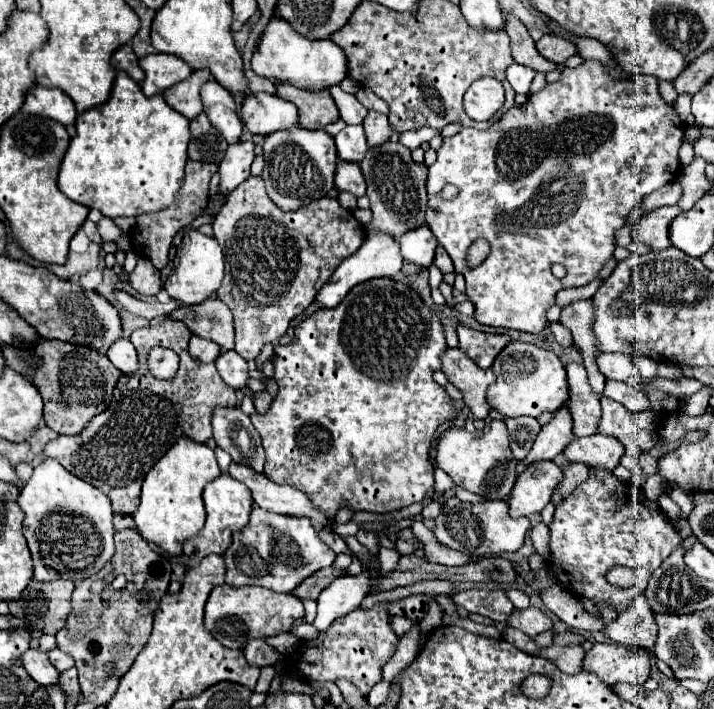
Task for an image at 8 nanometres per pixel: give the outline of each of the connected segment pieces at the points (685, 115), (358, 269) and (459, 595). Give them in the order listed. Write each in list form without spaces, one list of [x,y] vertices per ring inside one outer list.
[[[679,96],[677,102],[675,102],[675,112],[679,114],[679,118],[685,122],[685,124],[693,124],[693,114],[691,114],[691,98],[689,96]]]
[[[375,232],[375,234],[367,234],[365,244],[359,248],[359,252],[355,252],[353,256],[349,256],[339,268],[337,272],[333,272],[333,276],[323,284],[323,288],[317,292],[315,302],[319,304],[319,308],[335,308],[351,288],[355,288],[357,284],[363,284],[367,280],[373,278],[393,278],[403,266],[401,260],[401,252],[397,248],[397,240],[393,240],[393,236],[385,236],[383,232]]]
[[[463,590],[449,594],[457,606],[465,606],[471,614],[481,614],[493,622],[507,622],[515,610],[503,590]]]

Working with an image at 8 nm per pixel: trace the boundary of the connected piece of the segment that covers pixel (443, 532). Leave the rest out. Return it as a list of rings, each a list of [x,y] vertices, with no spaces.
[[[447,498],[443,502],[441,514],[435,520],[435,536],[465,554],[473,556],[497,556],[501,552],[515,552],[523,546],[527,532],[531,530],[529,518],[511,518],[509,506],[503,500],[483,502],[483,504],[467,504],[457,498]]]

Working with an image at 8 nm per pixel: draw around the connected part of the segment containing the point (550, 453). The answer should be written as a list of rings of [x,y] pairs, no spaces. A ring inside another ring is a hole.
[[[567,406],[559,408],[549,424],[545,424],[527,454],[525,460],[519,462],[519,470],[527,468],[529,464],[537,460],[553,460],[557,454],[563,452],[563,448],[573,440],[573,424],[571,424],[571,414]]]

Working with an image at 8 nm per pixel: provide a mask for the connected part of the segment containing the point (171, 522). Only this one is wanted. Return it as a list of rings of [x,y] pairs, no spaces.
[[[179,440],[145,476],[141,488],[141,506],[133,514],[139,534],[159,546],[169,556],[179,556],[183,542],[197,536],[205,524],[205,506],[201,492],[207,482],[219,476],[215,454],[205,444],[193,440]]]

